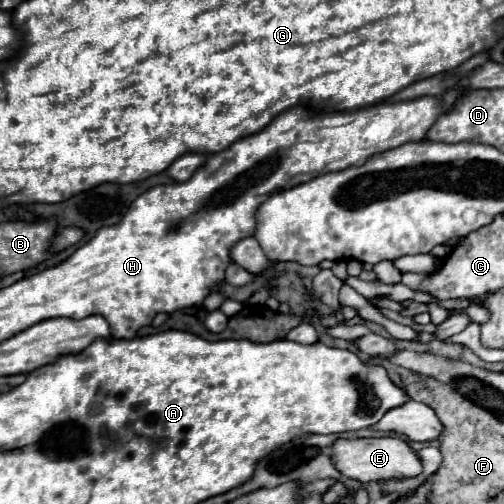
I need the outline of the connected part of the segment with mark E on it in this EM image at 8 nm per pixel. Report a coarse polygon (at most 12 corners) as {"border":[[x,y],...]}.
{"border":[[338,438],[334,466],[358,482],[416,476],[400,438]]}

